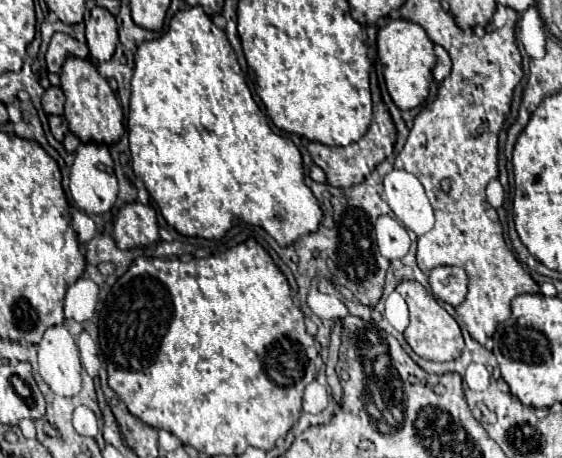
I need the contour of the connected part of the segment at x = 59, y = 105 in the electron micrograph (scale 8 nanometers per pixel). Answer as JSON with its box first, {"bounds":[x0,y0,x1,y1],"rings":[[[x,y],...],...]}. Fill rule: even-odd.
{"bounds":[43,86,65,114],"rings":[[[49,86],[43,94],[43,110],[47,114],[63,114],[63,104],[65,104],[65,94],[61,90],[61,86]]]}

